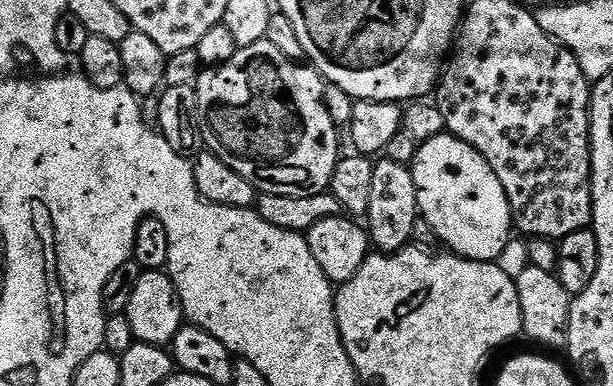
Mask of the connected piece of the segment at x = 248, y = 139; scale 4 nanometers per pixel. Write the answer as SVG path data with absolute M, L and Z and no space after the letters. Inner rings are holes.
M261 39L256 41L256 45L239 47L236 54L227 63L203 70L202 74L198 76L196 84L198 112L200 113L200 129L202 130L202 141L205 150L216 153L216 157L220 157L220 161L224 161L224 165L236 169L236 173L240 173L240 177L244 177L254 186L255 192L264 195L276 193L276 197L316 197L317 195L327 194L330 190L332 173L336 169L340 158L340 150L338 151L340 127L333 123L332 116L325 104L326 86L327 84L322 76L314 70L313 66L303 65L301 62L284 57L284 53L280 53L280 49L276 49L276 45L272 45L272 41Z

